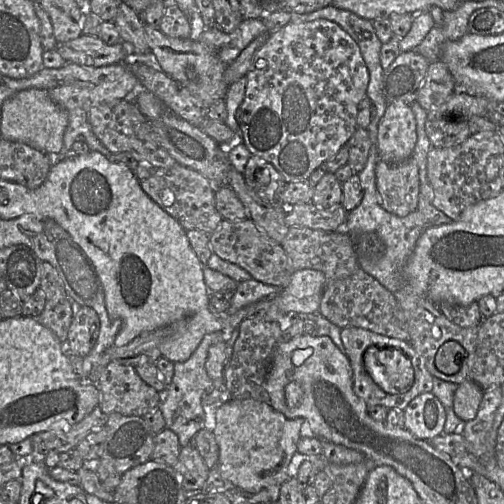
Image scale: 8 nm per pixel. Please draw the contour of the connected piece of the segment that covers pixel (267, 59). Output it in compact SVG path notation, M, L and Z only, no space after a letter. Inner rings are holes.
M327 19L289 22L269 33L243 77L246 88L236 112L239 125L237 139L251 155L270 163L285 182L306 180L316 168L335 156L355 132L358 104L366 97L368 69L355 41L339 25Z

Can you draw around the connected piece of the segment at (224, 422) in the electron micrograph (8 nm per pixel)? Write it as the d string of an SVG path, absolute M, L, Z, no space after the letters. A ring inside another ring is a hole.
M230 399L222 403L215 413L216 425L214 437L219 446L219 460L216 468L221 476L234 487L256 493L269 487L280 487L289 479L288 466L297 451L300 437L306 431L306 422L302 418L288 419L276 411L269 403L254 399Z

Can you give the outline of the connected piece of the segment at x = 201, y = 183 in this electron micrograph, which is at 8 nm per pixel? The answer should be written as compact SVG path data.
M179 163L152 169L150 177L140 180L142 190L185 230L196 229L210 235L223 220L215 207L216 187L198 171Z

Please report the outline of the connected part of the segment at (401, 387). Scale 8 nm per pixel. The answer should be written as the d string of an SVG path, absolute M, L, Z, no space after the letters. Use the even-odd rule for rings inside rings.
M369 346L363 357L364 366L375 383L388 394L403 394L414 382L410 358L394 347Z

